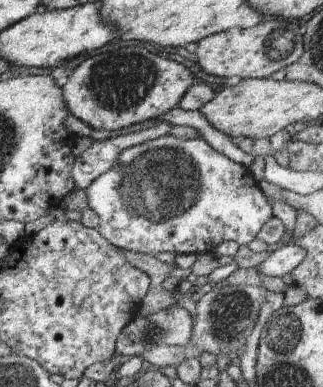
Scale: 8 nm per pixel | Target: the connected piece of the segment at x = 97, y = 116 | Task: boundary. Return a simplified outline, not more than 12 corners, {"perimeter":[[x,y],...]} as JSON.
{"perimeter":[[151,52],[89,56],[60,90],[92,131],[176,107],[193,81]]}

